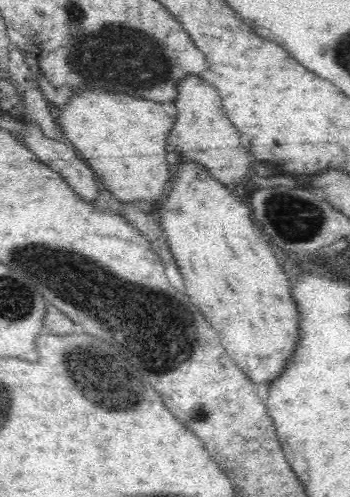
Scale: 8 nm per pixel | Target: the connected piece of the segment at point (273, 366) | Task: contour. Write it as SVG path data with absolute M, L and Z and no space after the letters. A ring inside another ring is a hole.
M182 160L178 173L172 179L174 189L166 195L160 207L158 220L167 237L169 249L180 267L186 293L192 303L206 315L210 325L218 331L224 349L240 365L240 369L254 383L270 383L284 369L292 349L298 341L298 313L292 297L290 274L281 265L281 254L272 247L261 228L253 219L250 205L246 205L232 193L232 187L220 185L220 181L209 175L208 170L196 162ZM234 281L234 297L228 297L228 283Z

